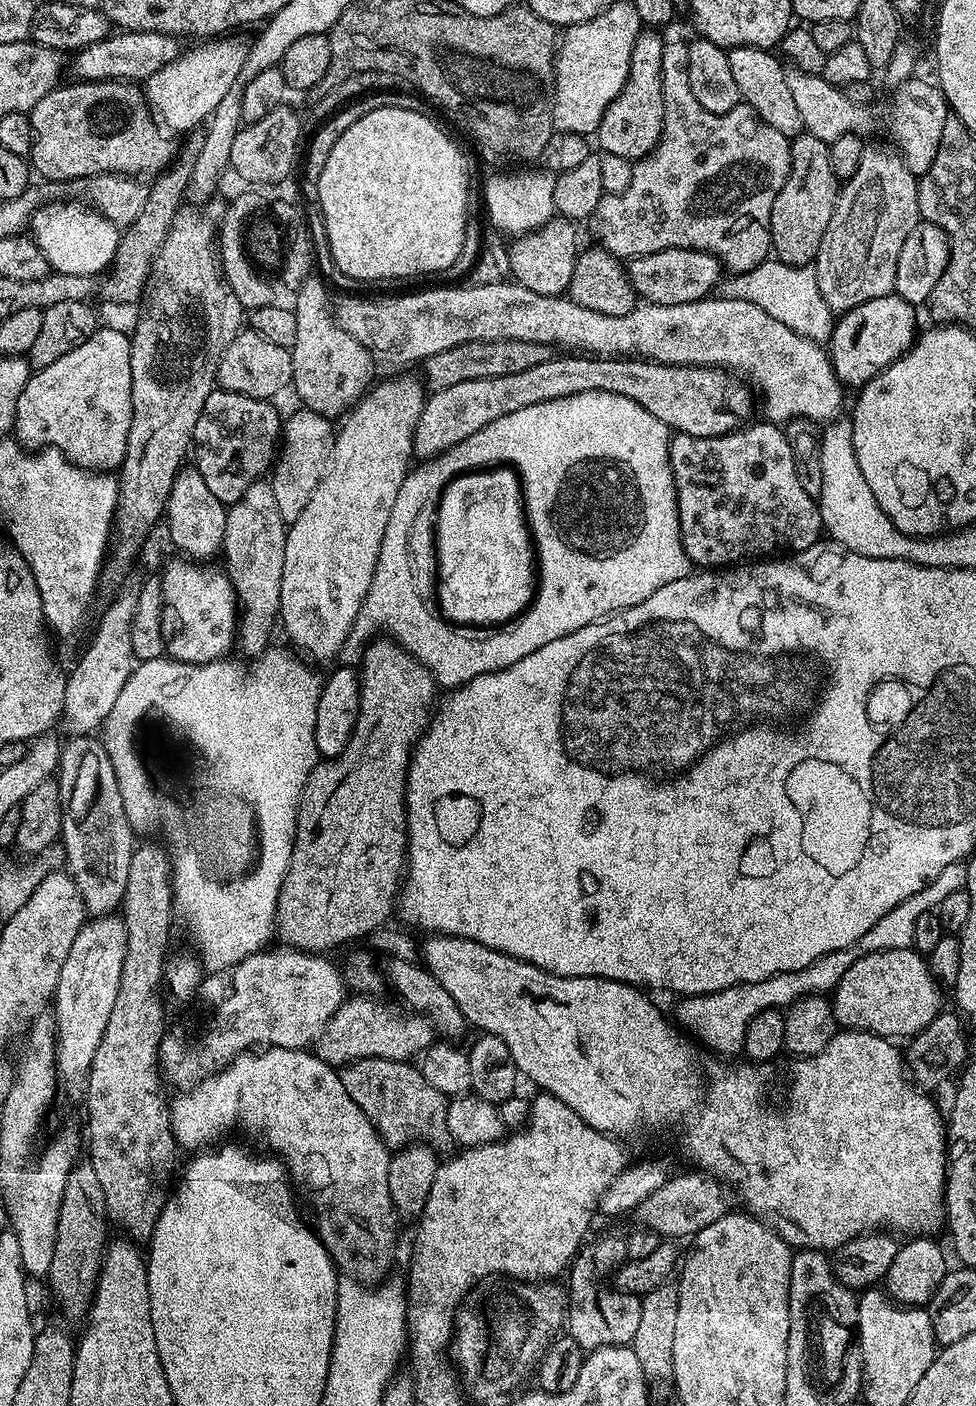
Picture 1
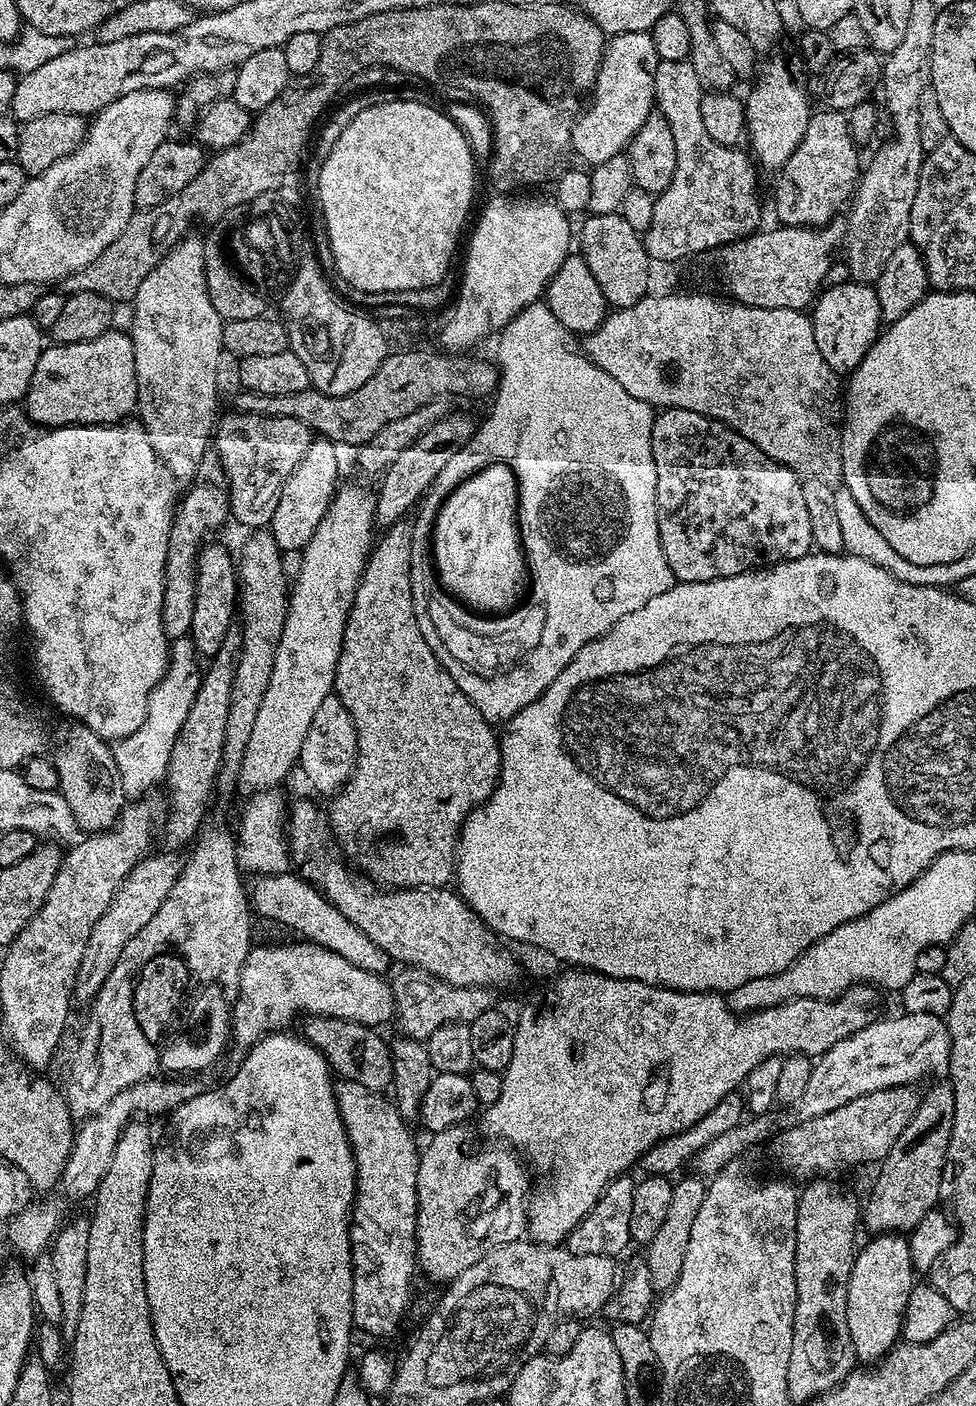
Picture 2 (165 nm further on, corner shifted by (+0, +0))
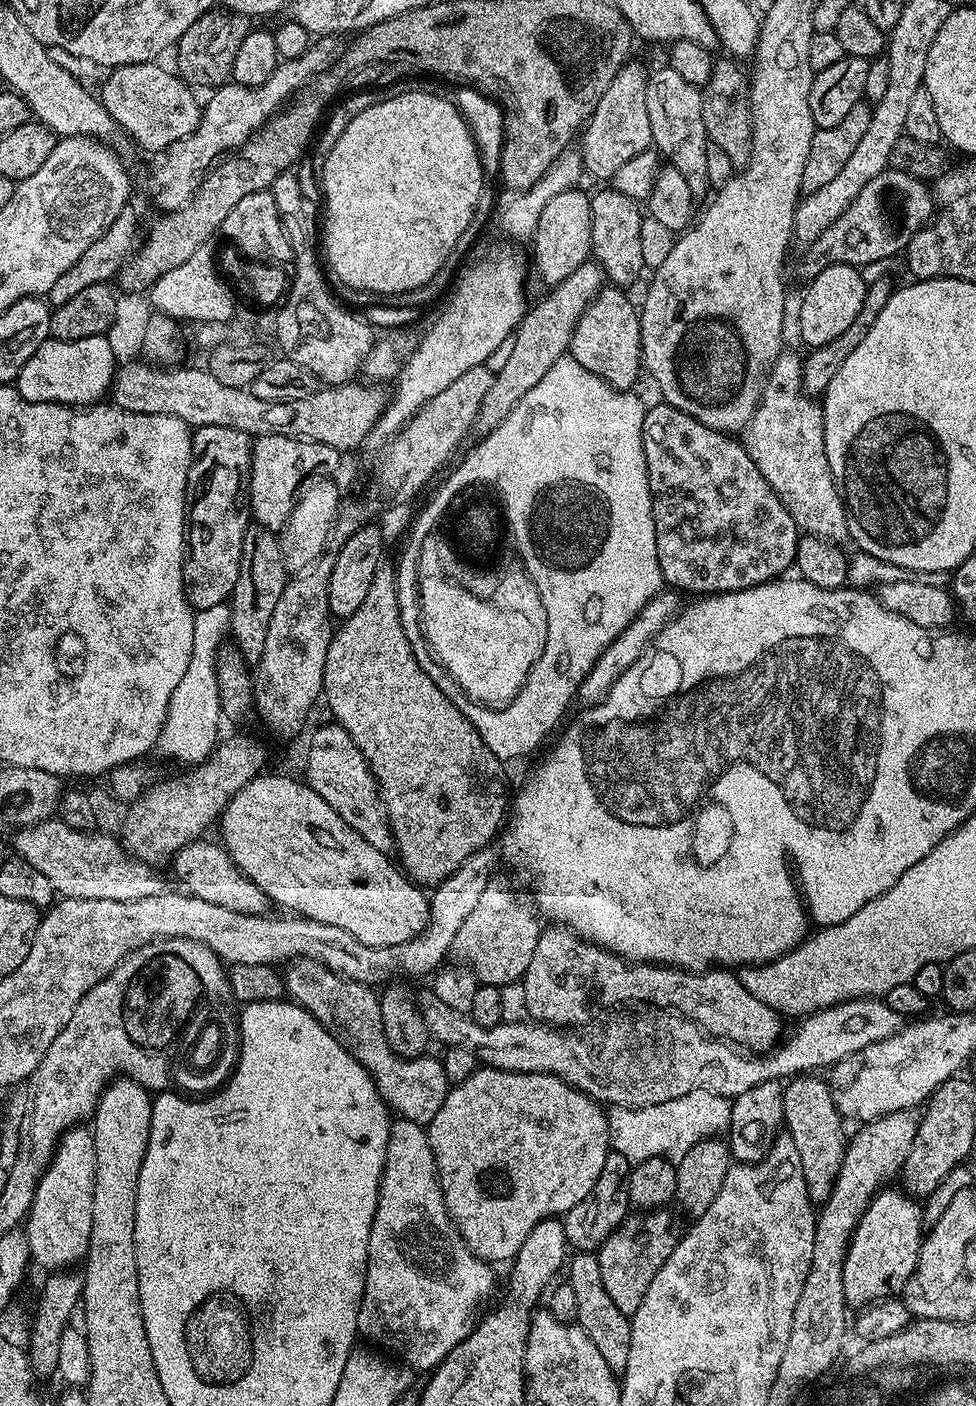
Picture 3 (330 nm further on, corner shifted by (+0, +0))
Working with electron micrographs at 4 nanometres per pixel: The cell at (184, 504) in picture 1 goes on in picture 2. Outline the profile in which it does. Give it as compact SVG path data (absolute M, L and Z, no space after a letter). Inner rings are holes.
M205 543L196 555L194 586L194 622L190 633L192 644L201 657L211 658L222 650L226 634L238 616L238 568L234 556L220 544Z

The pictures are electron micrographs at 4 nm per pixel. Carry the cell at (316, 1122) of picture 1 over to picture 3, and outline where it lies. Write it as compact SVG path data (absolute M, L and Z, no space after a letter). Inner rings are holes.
M393 1119L388 1139L388 1157L378 1190L378 1206L374 1210L374 1222L370 1226L368 1243L368 1269L362 1302L358 1310L357 1333L373 1345L387 1350L413 1370L421 1368L424 1374L446 1359L450 1350L469 1336L478 1323L476 1311L480 1303L496 1288L493 1265L479 1260L466 1246L456 1223L446 1210L442 1198L440 1179L436 1173L434 1150L430 1150L425 1125L409 1120Z

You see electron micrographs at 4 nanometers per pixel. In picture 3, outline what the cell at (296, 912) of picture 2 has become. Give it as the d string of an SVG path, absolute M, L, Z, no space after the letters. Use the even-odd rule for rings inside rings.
M204 838L192 841L178 850L171 861L170 868L176 871L177 878L185 884L183 887L193 896L214 902L214 906L226 906L226 910L234 910L238 914L265 915L270 908L268 896L262 894L262 890L258 890L258 886L254 886L254 882L250 882L250 878L246 878L246 874L236 868L235 862L219 843L207 844L206 841Z

